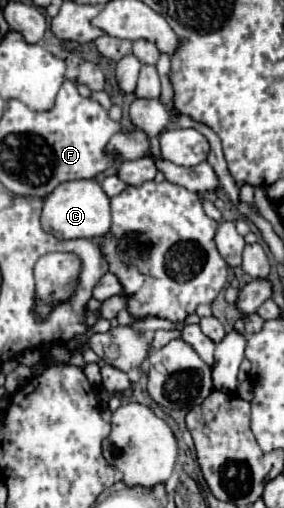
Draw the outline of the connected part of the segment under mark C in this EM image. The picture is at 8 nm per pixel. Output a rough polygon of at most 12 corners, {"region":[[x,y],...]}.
{"region":[[96,179],[66,181],[46,199],[42,229],[58,239],[110,231]]}

